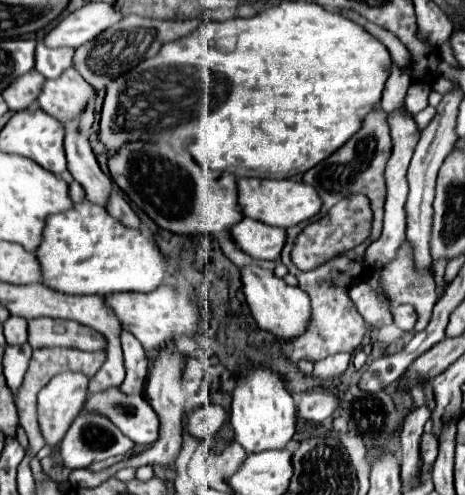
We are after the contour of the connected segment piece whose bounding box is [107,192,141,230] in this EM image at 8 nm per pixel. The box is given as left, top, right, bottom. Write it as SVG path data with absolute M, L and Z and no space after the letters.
M117 192L111 194L107 212L109 212L115 220L119 220L123 226L127 226L127 228L135 228L135 230L141 228L141 220L139 220L139 216L131 210L131 206L129 206Z

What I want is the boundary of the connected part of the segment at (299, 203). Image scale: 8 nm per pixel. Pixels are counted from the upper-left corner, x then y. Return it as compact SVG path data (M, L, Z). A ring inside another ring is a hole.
M237 178L237 192L239 192L239 206L247 218L259 220L269 226L279 226L279 228L289 228L303 220L311 220L321 208L321 202L315 190L311 190L311 186L297 180Z

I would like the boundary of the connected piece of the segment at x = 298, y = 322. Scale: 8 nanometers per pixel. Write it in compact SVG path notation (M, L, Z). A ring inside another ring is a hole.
M247 266L245 270L241 270L241 278L247 304L261 330L271 332L281 340L293 340L307 332L311 322L311 302L309 296L299 286L287 286L271 270L263 270L259 266Z

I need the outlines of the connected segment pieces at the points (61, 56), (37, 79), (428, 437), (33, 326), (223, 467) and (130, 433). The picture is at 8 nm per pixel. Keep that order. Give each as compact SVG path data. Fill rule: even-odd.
M43 39L37 43L35 52L35 68L43 72L47 78L59 78L73 62L73 50L71 48L47 48L43 46Z
M31 70L29 74L19 76L19 78L3 92L3 98L5 98L5 102L9 104L9 110L19 112L19 110L25 110L25 108L29 108L31 104L35 104L37 96L41 94L39 90L43 90L43 84L45 84L45 76L39 74L37 70Z
M423 434L421 438L421 458L425 464L433 464L437 458L437 438L435 434Z
M35 318L29 322L27 340L31 348L79 348L79 350L105 350L105 338L73 320L55 318Z
M237 442L229 444L227 448L223 448L223 452L217 458L217 470L219 470L221 478L233 476L235 470L241 468L245 458L247 458L247 452L243 452L243 448Z
M109 388L91 394L85 408L105 414L135 444L153 444L159 438L159 416L143 396L127 396Z

